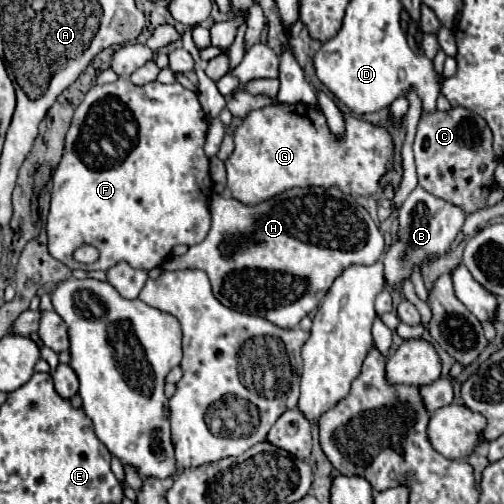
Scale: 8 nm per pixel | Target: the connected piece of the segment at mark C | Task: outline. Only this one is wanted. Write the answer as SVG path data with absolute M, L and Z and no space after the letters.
M465 108L423 114L417 126L413 152L419 186L451 204L461 206L467 214L485 206L485 198L495 186L493 170L499 160L493 154L491 130L481 116Z

